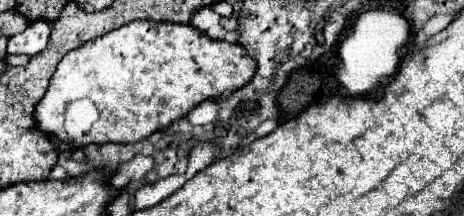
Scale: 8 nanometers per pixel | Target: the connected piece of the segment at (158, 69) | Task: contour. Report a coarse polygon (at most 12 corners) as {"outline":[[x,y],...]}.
{"outline":[[138,20],[66,54],[34,108],[82,148],[138,142],[256,62]]}

